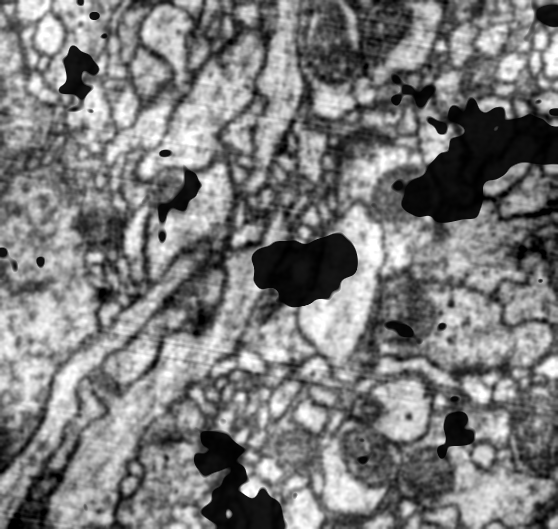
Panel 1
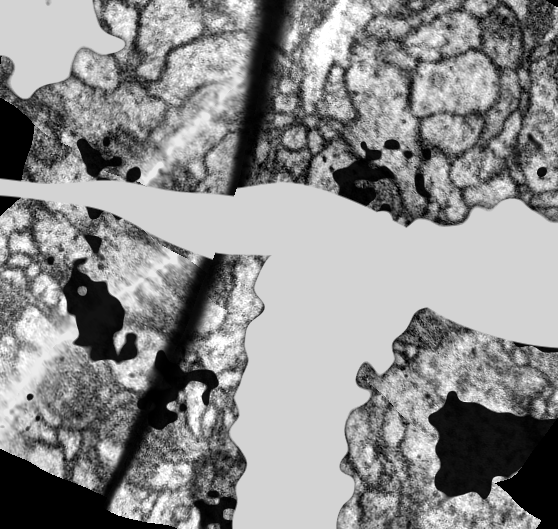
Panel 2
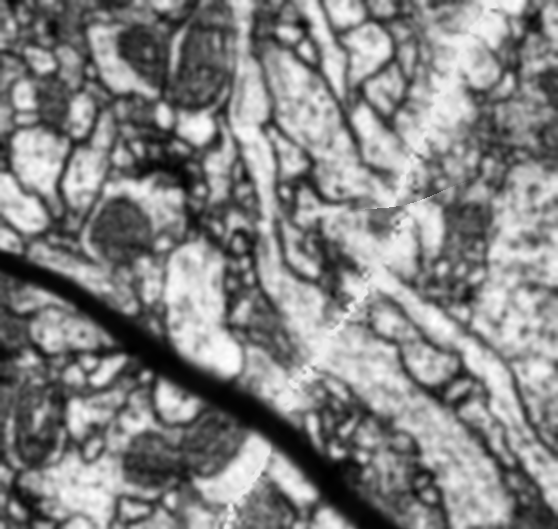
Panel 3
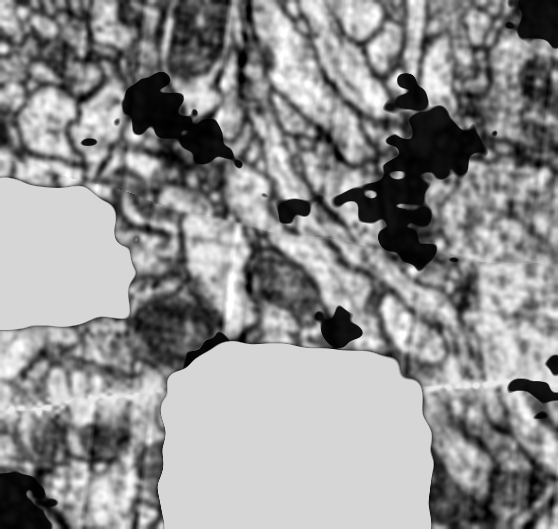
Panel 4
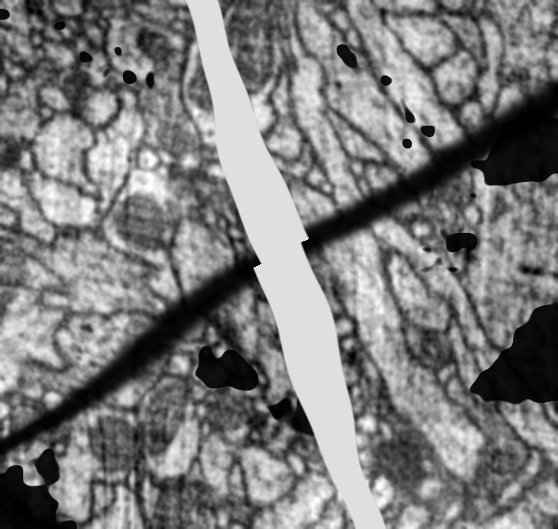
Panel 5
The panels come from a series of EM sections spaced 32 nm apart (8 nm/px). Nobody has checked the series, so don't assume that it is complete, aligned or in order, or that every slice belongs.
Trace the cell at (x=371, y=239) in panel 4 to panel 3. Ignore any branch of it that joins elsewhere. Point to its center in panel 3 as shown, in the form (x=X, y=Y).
(x=368, y=229)

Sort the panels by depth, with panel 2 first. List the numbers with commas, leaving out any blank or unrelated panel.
2, 1, 3, 5, 4

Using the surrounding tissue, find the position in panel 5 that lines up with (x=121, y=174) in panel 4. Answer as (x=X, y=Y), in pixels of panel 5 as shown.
(x=136, y=202)

